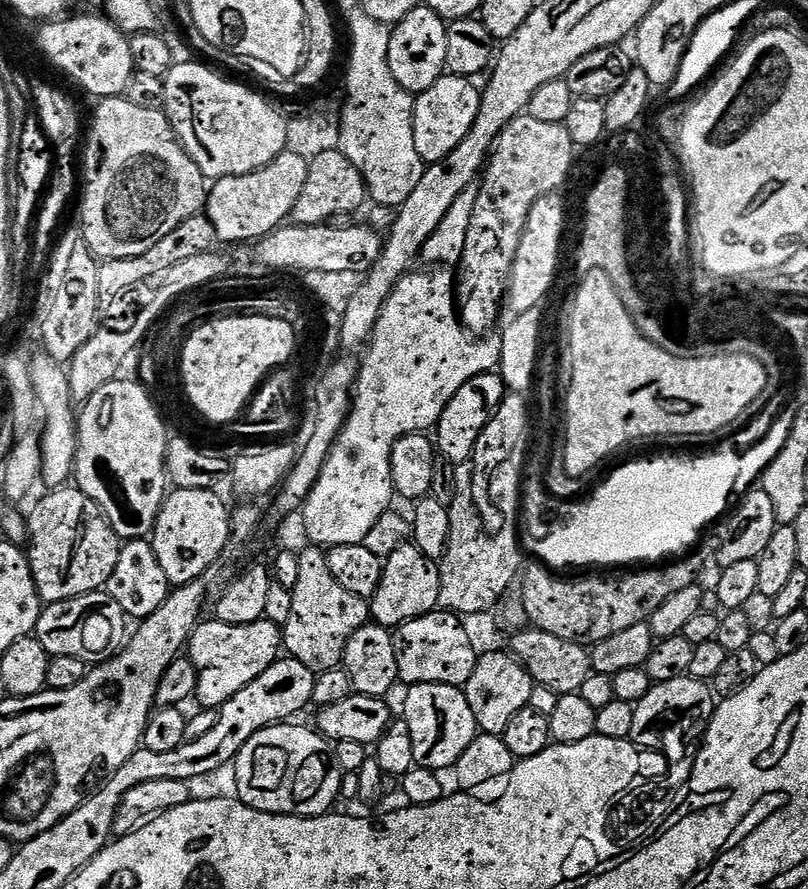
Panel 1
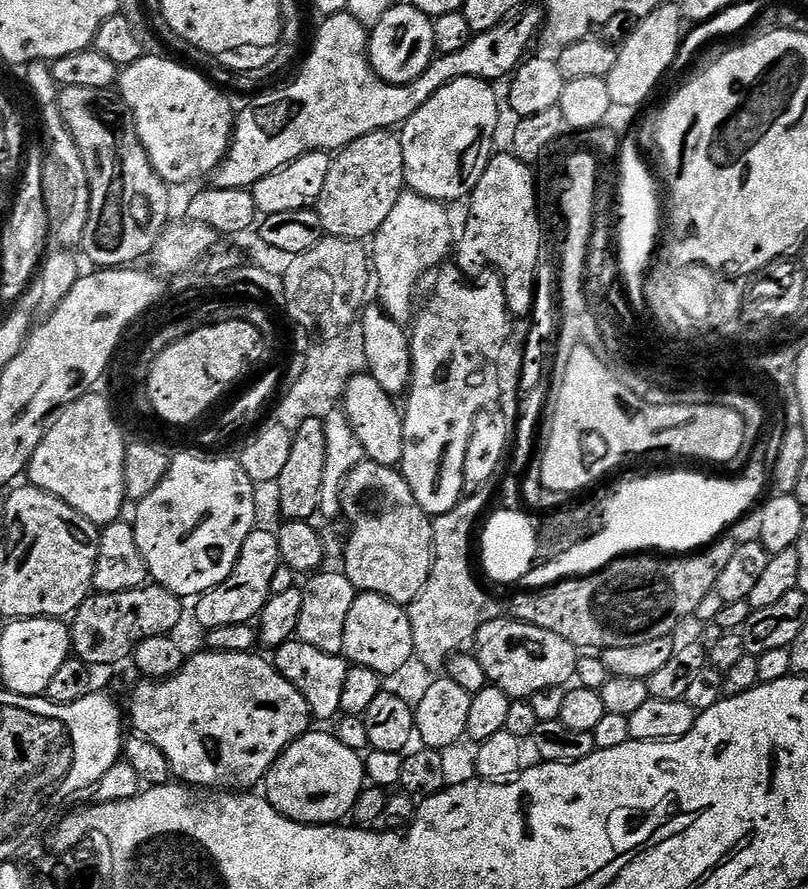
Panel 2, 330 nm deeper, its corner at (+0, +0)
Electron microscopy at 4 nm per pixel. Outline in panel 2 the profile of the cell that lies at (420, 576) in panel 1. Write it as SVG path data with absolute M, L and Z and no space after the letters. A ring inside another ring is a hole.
M365 459L364 463L359 464L354 471L350 473L344 480L344 486L340 490L340 506L343 515L351 525L349 540L344 547L344 570L345 576L350 578L350 582L355 586L357 593L373 592L379 596L384 596L394 603L407 606L413 604L418 598L418 594L422 594L422 590L426 586L426 582L432 573L432 521L433 517L428 516L422 506L418 506L418 502L414 498L414 494L410 490L410 486L405 482L404 477L400 475L396 468L387 468L381 464L376 464L373 460Z

